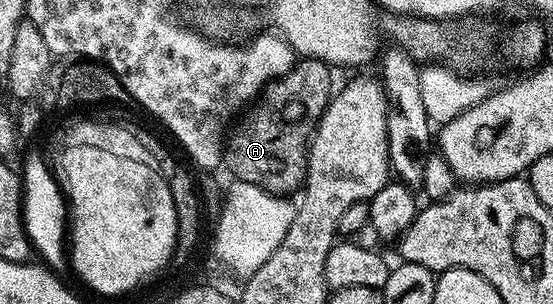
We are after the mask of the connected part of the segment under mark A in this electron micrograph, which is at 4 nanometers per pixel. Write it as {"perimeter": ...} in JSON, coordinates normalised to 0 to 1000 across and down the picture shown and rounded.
{"perimeter":[[[542,191],[523,237],[488,266],[418,424],[405,480],[403,549],[412,549],[427,592],[452,599],[497,645],[521,651],[526,632],[541,635],[557,569],[561,451],[604,313],[600,237],[580,197]]]}

